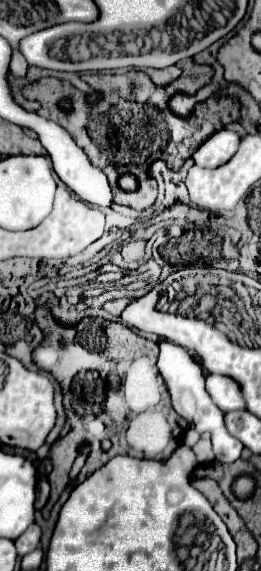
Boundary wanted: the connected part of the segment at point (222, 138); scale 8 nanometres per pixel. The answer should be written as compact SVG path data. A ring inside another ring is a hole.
M220 130L214 132L196 152L194 152L194 162L202 168L218 168L226 164L238 150L238 142L242 138L236 132L230 130Z

